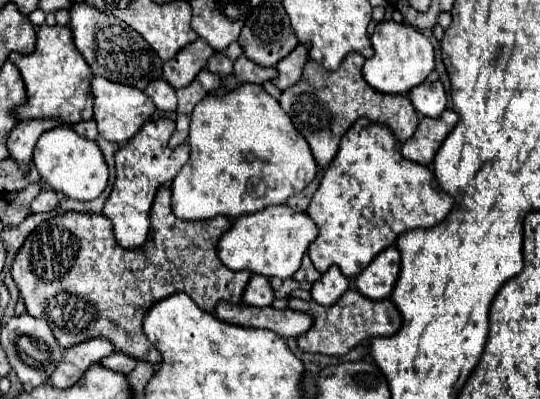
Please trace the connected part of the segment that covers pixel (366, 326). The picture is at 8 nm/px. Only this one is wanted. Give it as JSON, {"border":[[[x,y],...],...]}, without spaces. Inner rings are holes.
{"border":[[[347,290],[333,306],[321,306],[313,300],[305,302],[299,298],[287,298],[289,310],[305,312],[313,318],[313,326],[297,338],[297,344],[305,352],[321,352],[329,356],[343,356],[353,346],[375,338],[375,336],[391,336],[401,326],[401,314],[391,300],[369,300],[361,296],[357,290]]]}

